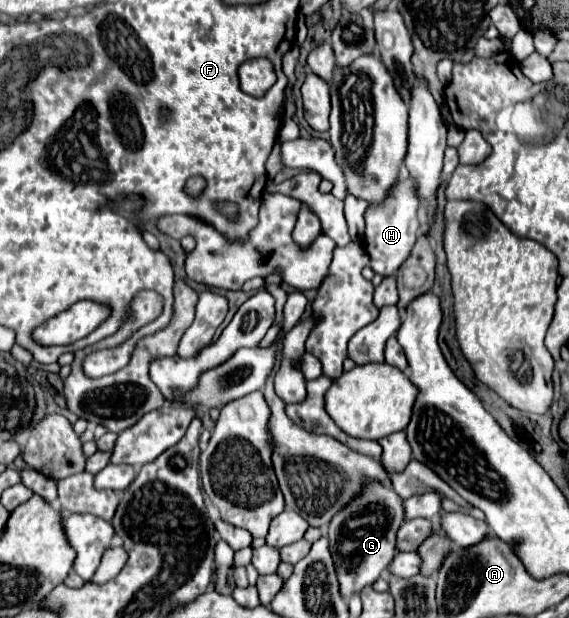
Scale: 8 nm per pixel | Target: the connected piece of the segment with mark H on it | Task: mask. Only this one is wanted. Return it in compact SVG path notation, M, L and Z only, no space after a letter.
M403 177L403 181L399 181L393 187L393 193L389 197L389 201L385 201L385 205L379 205L377 209L367 209L365 213L365 241L361 245L365 245L365 251L371 259L369 267L381 275L381 277L391 277L397 273L397 269L403 265L403 261L409 257L415 241L417 241L417 231L419 231L419 201L417 201L417 193L415 187L409 179Z

